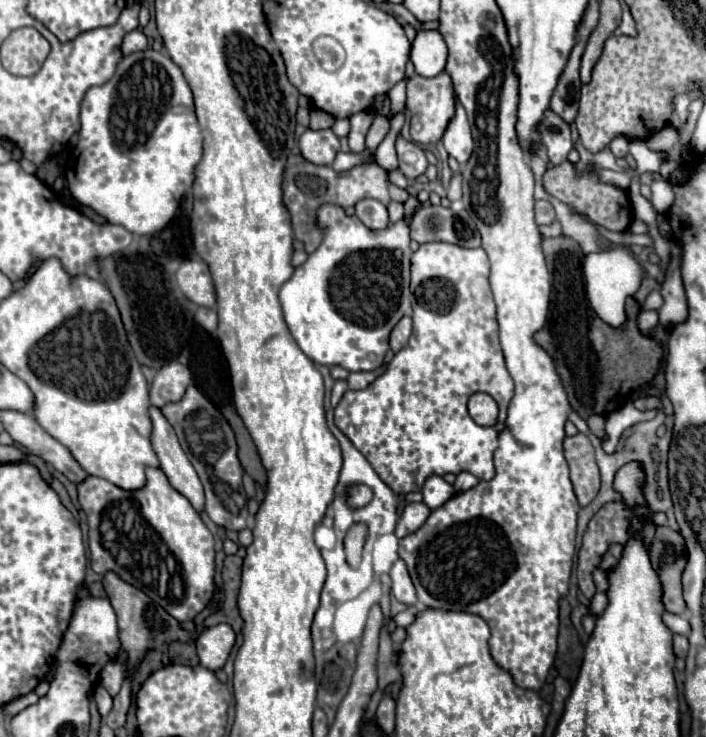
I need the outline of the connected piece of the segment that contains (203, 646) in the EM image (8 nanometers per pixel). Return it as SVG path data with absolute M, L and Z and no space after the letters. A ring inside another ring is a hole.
M226 623L206 629L196 639L196 651L200 657L200 665L210 671L222 669L230 655L230 649L234 647L234 641L236 641L236 635L234 635L232 627Z

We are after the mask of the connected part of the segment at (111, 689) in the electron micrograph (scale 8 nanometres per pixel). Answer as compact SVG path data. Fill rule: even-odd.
M110 661L110 663L106 663L106 667L102 669L98 685L104 687L104 689L114 697L114 695L120 691L122 679L124 679L124 665L120 665L118 661Z

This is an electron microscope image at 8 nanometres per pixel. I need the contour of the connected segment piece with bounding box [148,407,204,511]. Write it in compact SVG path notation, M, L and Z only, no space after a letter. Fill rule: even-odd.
M150 407L148 413L152 419L152 447L160 459L160 469L166 473L170 485L176 491L180 491L196 511L202 511L204 509L202 483L192 463L188 461L186 453L180 449L172 425L158 407Z

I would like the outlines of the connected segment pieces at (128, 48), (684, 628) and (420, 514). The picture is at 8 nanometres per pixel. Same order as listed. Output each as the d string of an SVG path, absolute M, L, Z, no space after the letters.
M136 29L136 31L130 31L126 37L124 37L124 41L122 41L122 55L130 55L130 53L136 53L136 51L144 51L148 47L148 39L146 39L146 35L140 31L140 29Z
M664 611L664 613L662 613L662 621L664 621L664 625L666 625L666 627L668 627L672 633L688 635L688 631L690 631L688 621L686 621L686 619L682 619L682 617L678 617L678 615L674 615L674 613Z
M408 503L398 525L396 525L396 537L406 537L408 533L414 533L416 529L420 529L424 525L424 521L428 519L430 509L424 503Z

